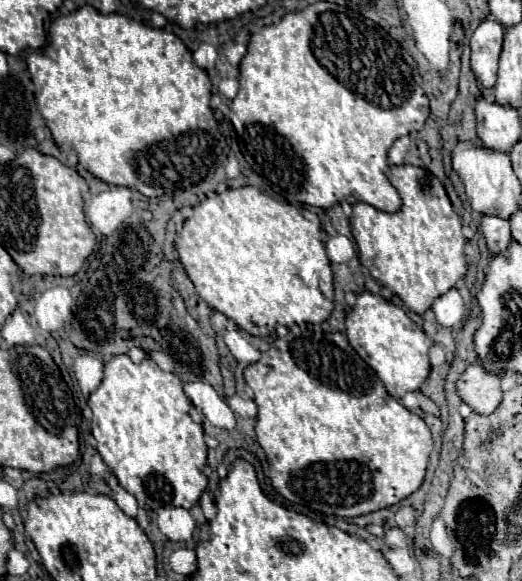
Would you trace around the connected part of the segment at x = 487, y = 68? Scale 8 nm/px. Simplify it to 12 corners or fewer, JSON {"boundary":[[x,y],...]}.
{"boundary":[[486,18],[470,38],[480,90],[496,84],[504,28]]}

